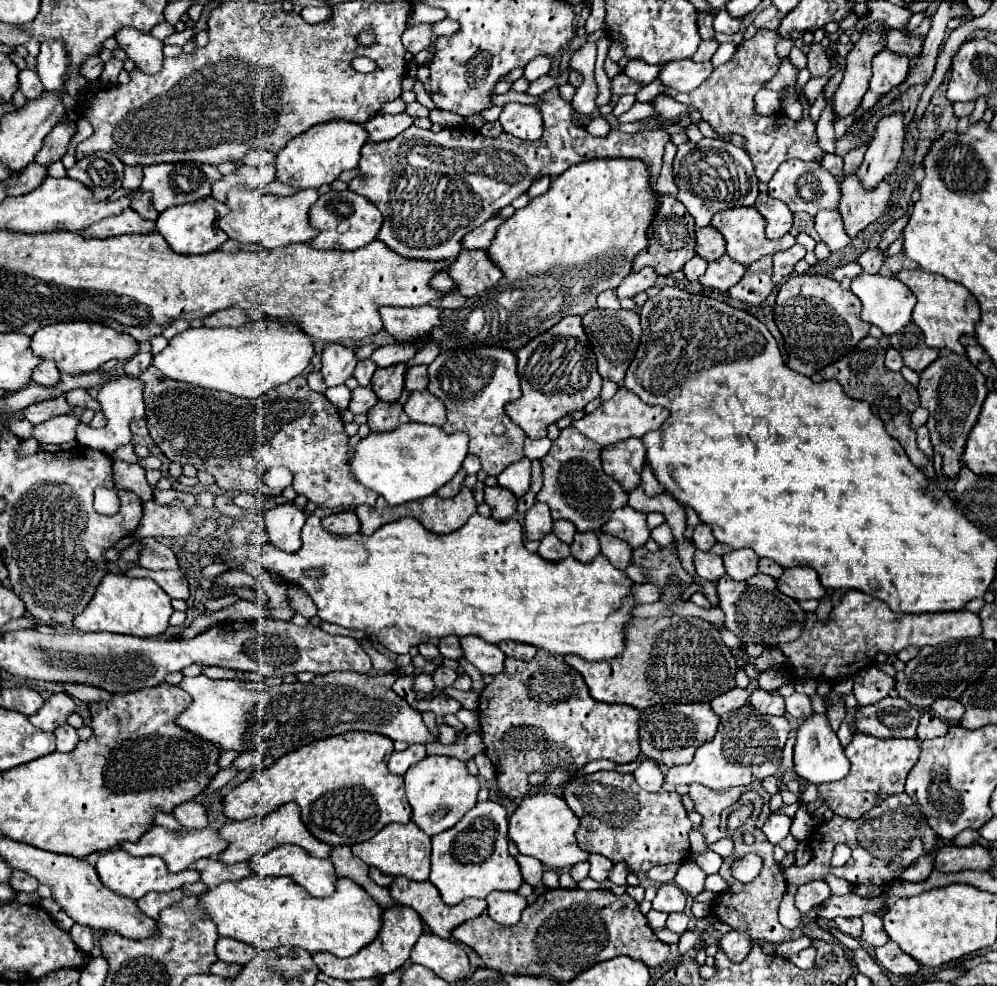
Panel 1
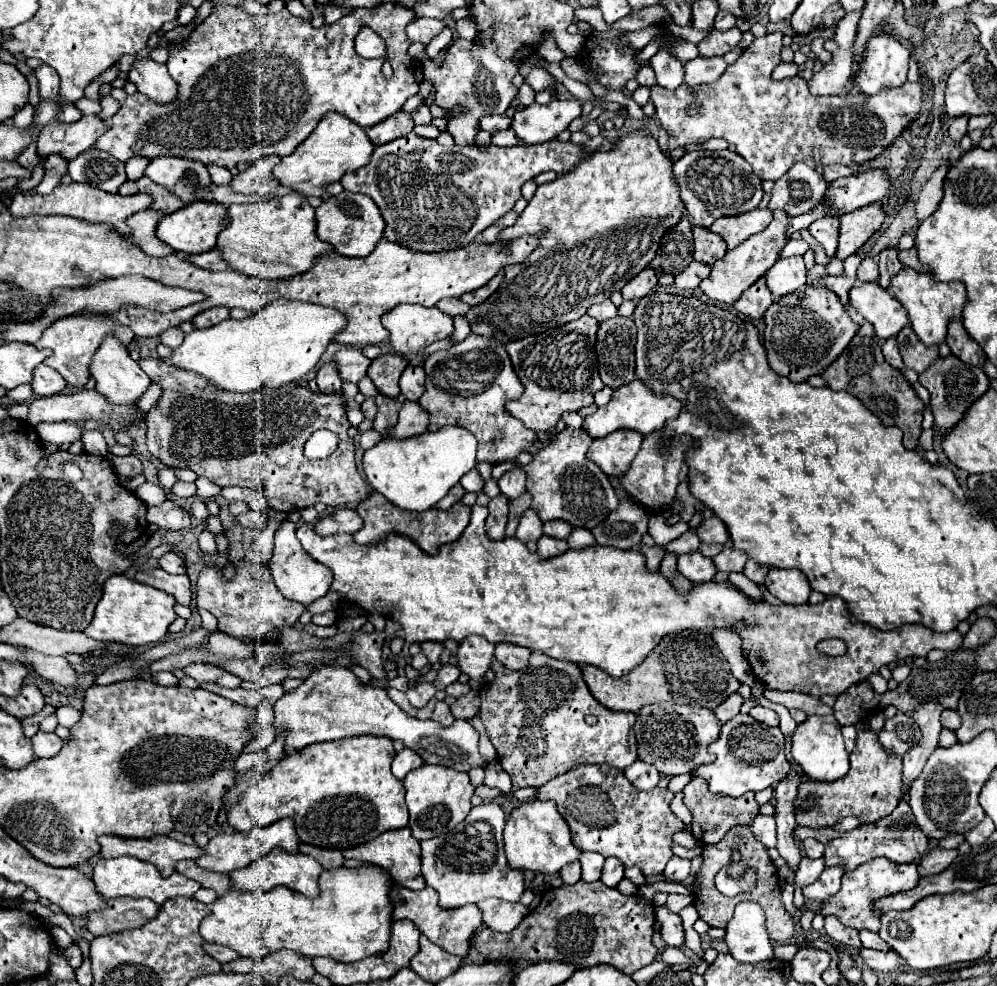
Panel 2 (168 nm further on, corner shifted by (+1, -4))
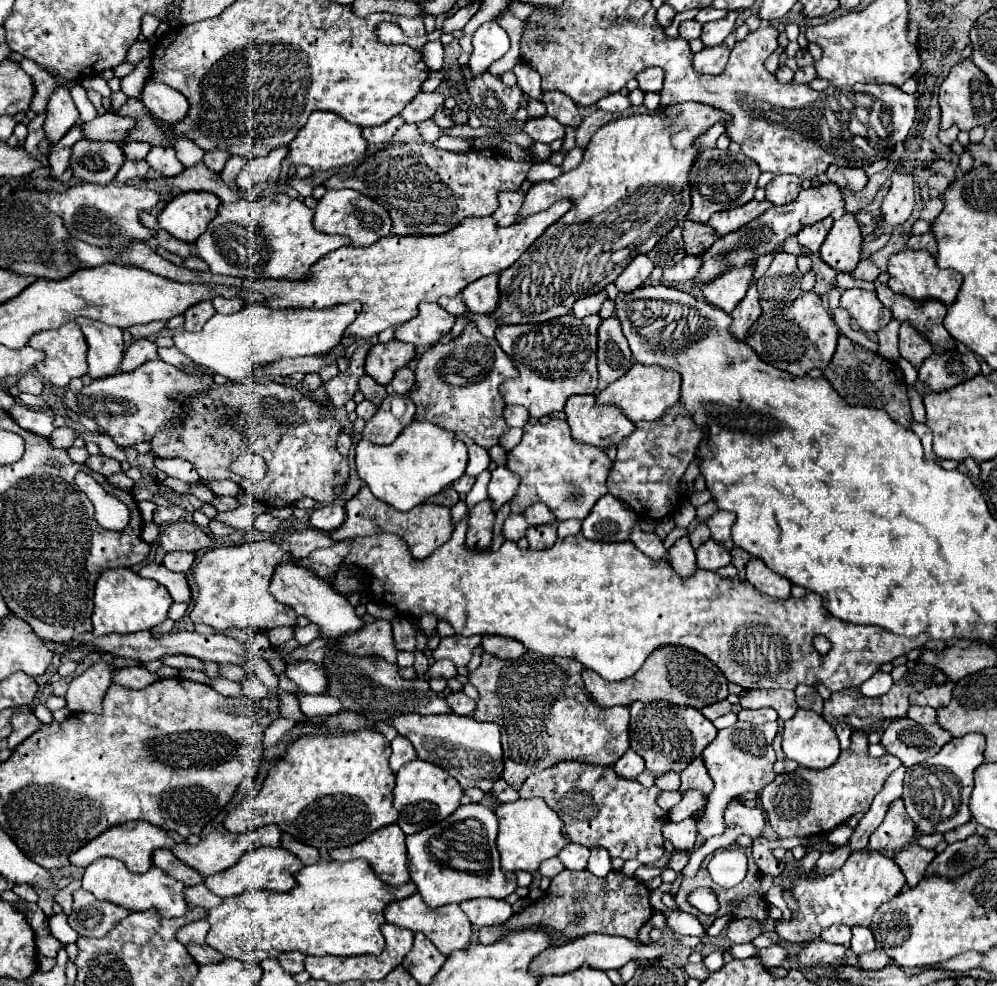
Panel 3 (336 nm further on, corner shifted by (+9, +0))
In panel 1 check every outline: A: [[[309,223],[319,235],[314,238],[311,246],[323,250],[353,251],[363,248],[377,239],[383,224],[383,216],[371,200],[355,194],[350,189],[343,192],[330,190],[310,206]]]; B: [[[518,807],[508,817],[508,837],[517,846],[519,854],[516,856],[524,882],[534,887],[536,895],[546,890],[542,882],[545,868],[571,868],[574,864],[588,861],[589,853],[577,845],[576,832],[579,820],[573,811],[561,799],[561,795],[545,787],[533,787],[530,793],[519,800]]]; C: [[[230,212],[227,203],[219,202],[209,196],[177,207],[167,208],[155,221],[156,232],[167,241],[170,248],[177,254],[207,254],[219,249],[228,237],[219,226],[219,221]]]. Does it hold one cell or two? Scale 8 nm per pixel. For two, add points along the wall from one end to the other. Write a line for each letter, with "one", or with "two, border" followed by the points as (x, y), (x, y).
A: one
B: two, border (519, 854), (529, 855), (538, 859), (545, 867)
C: one

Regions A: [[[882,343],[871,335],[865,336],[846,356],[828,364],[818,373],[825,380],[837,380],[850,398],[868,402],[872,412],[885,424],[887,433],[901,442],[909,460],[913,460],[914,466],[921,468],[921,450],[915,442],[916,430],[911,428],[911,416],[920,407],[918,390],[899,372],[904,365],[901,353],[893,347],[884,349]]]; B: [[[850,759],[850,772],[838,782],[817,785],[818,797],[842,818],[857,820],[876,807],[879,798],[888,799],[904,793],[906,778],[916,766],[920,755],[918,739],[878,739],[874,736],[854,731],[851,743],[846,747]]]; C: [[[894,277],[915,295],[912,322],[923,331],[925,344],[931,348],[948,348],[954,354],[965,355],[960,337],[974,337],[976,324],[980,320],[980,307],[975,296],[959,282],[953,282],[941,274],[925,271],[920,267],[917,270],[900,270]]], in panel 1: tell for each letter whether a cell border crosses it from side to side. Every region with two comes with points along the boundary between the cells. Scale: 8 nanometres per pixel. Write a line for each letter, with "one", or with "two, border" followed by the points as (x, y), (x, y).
A: two, border (886, 349), (884, 365), (888, 369), (898, 371)
B: one
C: one

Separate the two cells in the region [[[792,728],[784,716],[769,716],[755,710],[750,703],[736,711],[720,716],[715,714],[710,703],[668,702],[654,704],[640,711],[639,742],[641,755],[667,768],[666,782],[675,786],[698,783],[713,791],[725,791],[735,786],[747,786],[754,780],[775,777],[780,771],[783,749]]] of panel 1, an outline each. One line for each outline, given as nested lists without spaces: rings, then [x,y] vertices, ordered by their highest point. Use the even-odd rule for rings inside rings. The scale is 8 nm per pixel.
[[[668,702],[654,704],[640,711],[639,742],[641,755],[656,764],[664,764],[667,768],[690,764],[695,751],[716,736],[720,717],[715,714],[710,703],[678,703]]]
[[[748,702],[736,711],[720,716],[713,741],[699,746],[690,764],[668,768],[666,782],[675,786],[698,783],[713,791],[725,791],[733,786],[747,786],[754,780],[775,777],[780,771],[783,749],[791,730],[784,716],[761,714]]]

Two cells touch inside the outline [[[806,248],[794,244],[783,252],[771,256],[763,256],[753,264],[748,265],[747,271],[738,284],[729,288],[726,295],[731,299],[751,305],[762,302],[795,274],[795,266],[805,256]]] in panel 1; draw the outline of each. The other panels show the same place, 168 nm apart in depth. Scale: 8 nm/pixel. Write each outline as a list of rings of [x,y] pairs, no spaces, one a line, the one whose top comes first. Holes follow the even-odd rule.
[[[794,244],[783,252],[778,252],[772,257],[772,281],[773,285],[778,287],[785,283],[795,274],[795,266],[805,256],[806,248],[799,244]]]
[[[769,255],[748,265],[741,281],[729,288],[726,295],[742,303],[762,304],[776,290],[772,281],[772,266],[772,257]]]

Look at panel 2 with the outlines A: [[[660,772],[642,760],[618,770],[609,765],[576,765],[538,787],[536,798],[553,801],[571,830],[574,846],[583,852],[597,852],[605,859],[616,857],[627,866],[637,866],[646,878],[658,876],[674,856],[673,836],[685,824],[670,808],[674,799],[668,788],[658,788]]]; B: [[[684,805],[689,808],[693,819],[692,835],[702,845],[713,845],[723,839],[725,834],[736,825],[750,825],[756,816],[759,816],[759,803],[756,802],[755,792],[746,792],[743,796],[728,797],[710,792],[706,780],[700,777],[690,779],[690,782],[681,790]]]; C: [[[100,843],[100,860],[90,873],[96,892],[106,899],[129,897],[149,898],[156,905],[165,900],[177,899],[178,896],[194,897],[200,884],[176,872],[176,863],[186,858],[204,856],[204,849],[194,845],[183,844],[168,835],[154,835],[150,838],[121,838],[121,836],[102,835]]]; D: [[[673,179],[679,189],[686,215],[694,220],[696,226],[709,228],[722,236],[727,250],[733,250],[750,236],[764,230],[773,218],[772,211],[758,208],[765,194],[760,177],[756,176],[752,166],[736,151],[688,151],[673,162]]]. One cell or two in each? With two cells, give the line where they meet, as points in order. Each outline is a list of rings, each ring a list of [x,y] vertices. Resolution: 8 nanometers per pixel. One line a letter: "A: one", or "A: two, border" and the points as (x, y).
A: two, border (623, 770), (623, 774), (627, 779), (640, 790), (656, 786)
B: one
C: two, border (100, 857), (128, 855), (150, 862), (161, 875), (166, 877), (175, 872)
D: two, border (757, 207), (743, 213), (718, 217), (709, 227)

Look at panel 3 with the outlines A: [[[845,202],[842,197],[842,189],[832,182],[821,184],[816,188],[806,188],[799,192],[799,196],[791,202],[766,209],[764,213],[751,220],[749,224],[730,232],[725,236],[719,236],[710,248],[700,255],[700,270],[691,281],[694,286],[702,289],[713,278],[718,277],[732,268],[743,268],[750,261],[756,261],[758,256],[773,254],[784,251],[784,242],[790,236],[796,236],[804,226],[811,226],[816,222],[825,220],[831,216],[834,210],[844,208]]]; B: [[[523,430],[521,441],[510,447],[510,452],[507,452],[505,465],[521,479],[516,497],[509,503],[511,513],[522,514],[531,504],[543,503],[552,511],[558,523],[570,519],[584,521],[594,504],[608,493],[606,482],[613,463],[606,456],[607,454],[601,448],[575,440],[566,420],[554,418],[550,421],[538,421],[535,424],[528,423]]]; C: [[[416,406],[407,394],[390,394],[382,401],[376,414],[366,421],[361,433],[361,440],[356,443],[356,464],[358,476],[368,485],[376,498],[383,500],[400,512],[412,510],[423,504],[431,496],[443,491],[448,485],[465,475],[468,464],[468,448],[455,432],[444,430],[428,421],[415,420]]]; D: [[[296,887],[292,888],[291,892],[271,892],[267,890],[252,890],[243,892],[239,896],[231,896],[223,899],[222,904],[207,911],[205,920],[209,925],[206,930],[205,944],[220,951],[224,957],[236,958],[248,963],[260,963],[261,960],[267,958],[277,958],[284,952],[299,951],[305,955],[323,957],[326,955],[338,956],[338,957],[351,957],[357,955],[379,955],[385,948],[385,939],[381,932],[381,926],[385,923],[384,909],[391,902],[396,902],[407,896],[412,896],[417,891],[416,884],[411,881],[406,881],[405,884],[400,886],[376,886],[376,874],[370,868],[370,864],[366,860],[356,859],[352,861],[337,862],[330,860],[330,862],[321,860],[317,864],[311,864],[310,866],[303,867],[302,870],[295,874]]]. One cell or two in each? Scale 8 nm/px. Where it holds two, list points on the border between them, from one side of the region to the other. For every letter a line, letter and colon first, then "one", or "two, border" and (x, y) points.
A: one
B: one
C: two, border (414, 420), (390, 443), (373, 444), (367, 440), (361, 440)
D: one

